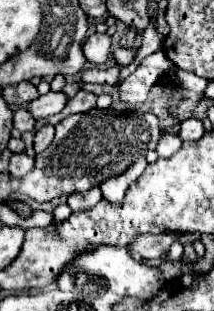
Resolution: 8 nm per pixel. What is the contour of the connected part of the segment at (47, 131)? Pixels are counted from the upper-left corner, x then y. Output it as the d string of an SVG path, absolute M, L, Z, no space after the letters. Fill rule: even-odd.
M52 124L42 126L42 128L36 132L36 138L34 138L34 150L36 150L36 152L46 150L46 148L50 146L52 138L54 138L54 126L52 126Z

